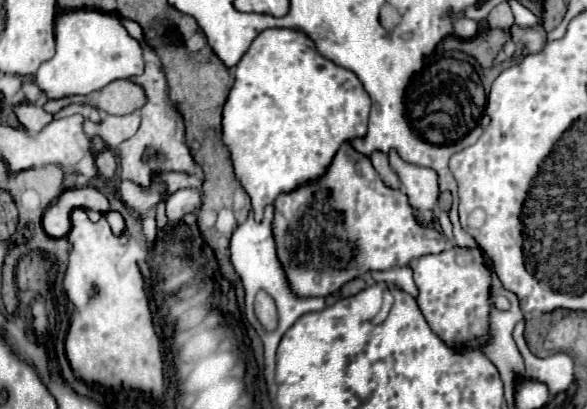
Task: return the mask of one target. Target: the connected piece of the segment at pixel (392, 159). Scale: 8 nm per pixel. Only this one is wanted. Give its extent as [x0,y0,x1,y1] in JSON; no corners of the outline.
[389,150,439,224]

